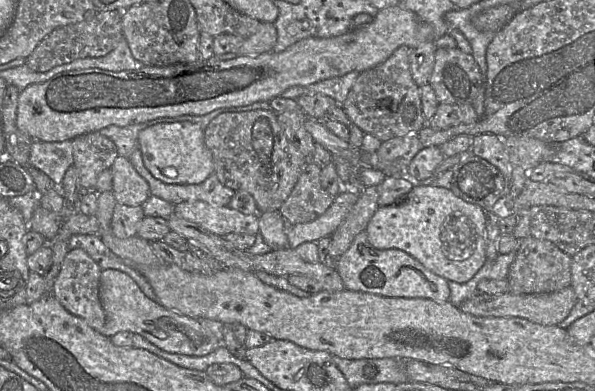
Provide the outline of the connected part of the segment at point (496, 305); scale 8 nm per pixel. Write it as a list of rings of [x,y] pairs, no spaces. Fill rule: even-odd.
[[[571,286],[554,292],[531,294],[515,294],[511,291],[503,294],[488,294],[476,290],[461,303],[459,308],[476,316],[520,317],[542,325],[559,325],[570,314],[577,301],[578,296]]]

